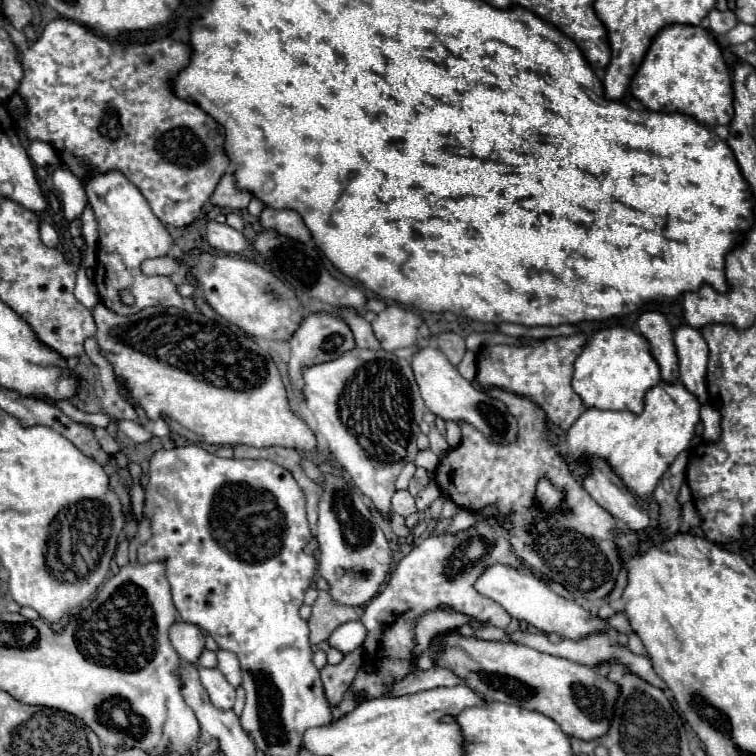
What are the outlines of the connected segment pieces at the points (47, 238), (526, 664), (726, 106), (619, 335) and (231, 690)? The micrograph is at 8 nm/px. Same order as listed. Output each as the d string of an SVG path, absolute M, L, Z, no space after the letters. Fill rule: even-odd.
M39 221L39 235L41 235L41 241L43 241L47 247L57 247L57 243L59 243L57 231L55 231L47 221Z
M455 631L439 635L445 649L437 657L437 665L455 671L471 689L485 695L489 701L519 705L529 711L539 711L561 725L569 737L593 741L609 731L615 701L619 697L617 683L609 681L599 671L569 659L539 653L531 647L511 641L467 639Z
M669 25L651 43L639 71L631 81L631 93L651 111L685 113L707 127L729 125L733 119L731 75L715 37L691 25Z
M607 327L597 331L575 361L573 391L587 409L631 411L639 415L645 407L645 393L661 381L657 361L649 351L649 343L627 327Z
M199 669L199 679L201 685L205 687L211 703L221 709L221 711L229 711L235 703L235 687L223 677L223 673L219 669Z

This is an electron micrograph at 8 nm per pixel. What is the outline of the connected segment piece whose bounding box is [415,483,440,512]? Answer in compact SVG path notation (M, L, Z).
M429 483L416 497L415 502L420 512L425 512L429 505L440 496L440 490L434 483Z

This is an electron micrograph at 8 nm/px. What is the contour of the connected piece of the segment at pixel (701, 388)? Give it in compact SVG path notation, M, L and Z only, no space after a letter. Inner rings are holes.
M683 325L675 331L675 347L679 355L681 377L679 381L685 389L697 397L701 405L707 405L707 385L705 385L705 371L707 371L707 343L701 331Z

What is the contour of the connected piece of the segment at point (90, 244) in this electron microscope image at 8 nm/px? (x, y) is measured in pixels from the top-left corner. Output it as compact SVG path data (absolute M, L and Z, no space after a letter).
M85 207L83 215L83 239L87 243L87 265L95 263L95 253L97 253L97 239L99 239L99 229L97 229L97 219L91 211L91 207Z

